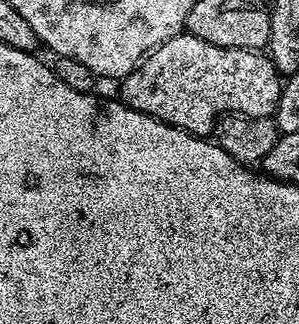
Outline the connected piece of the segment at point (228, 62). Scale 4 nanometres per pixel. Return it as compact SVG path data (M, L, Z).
M183 32L152 51L131 74L121 79L121 101L189 134L210 136L223 116L243 114L269 118L278 107L283 79L265 53L233 50Z

